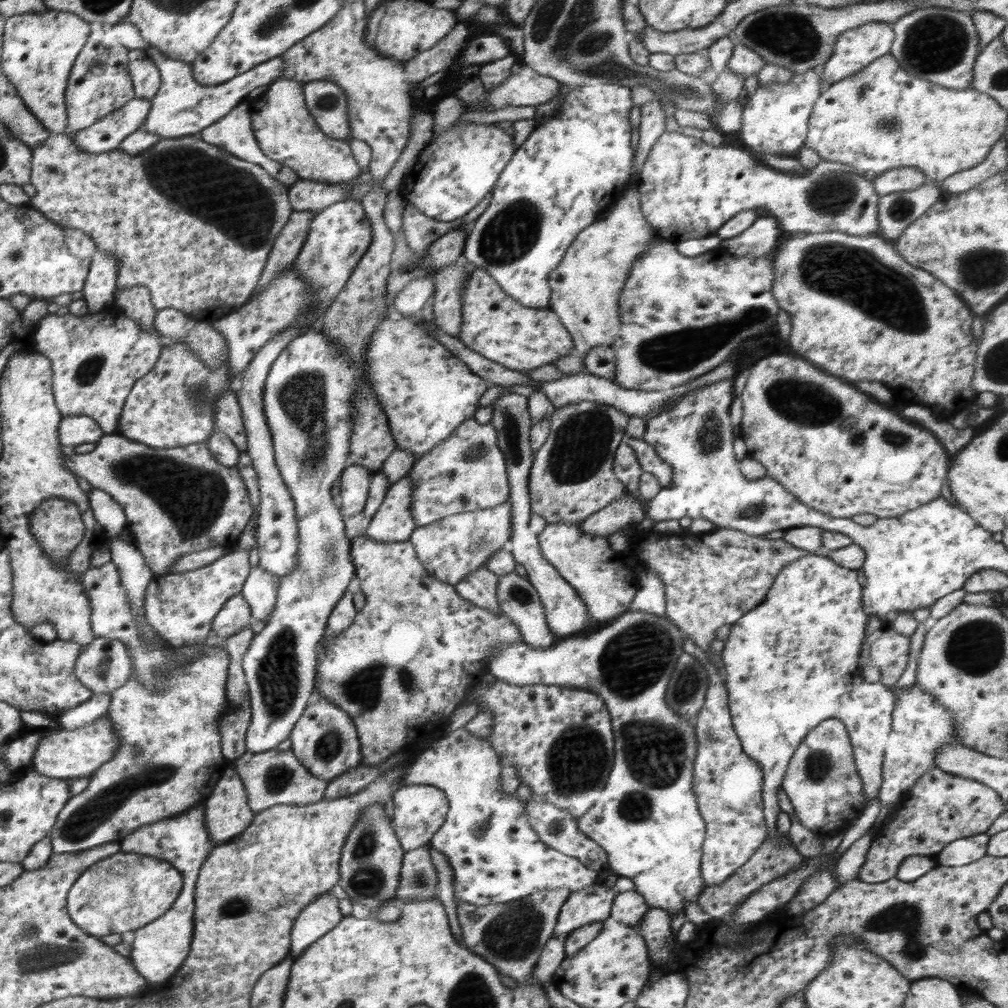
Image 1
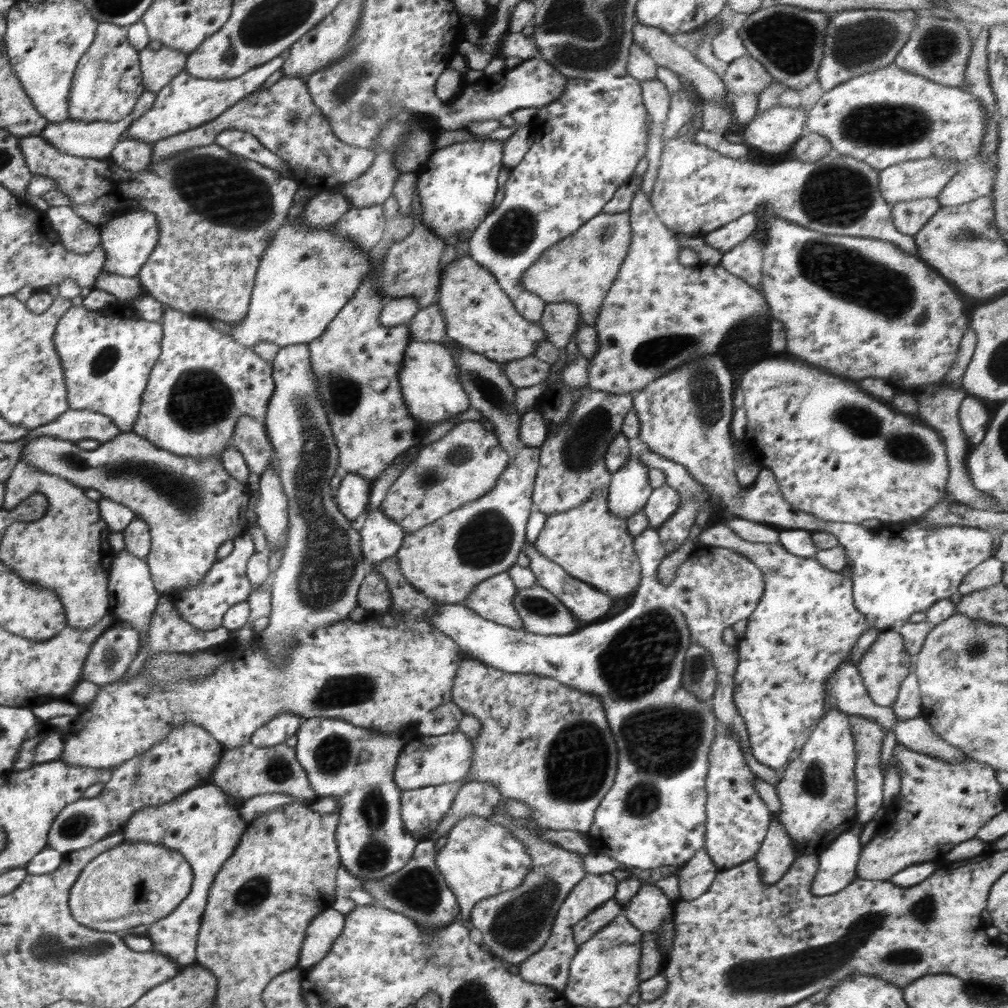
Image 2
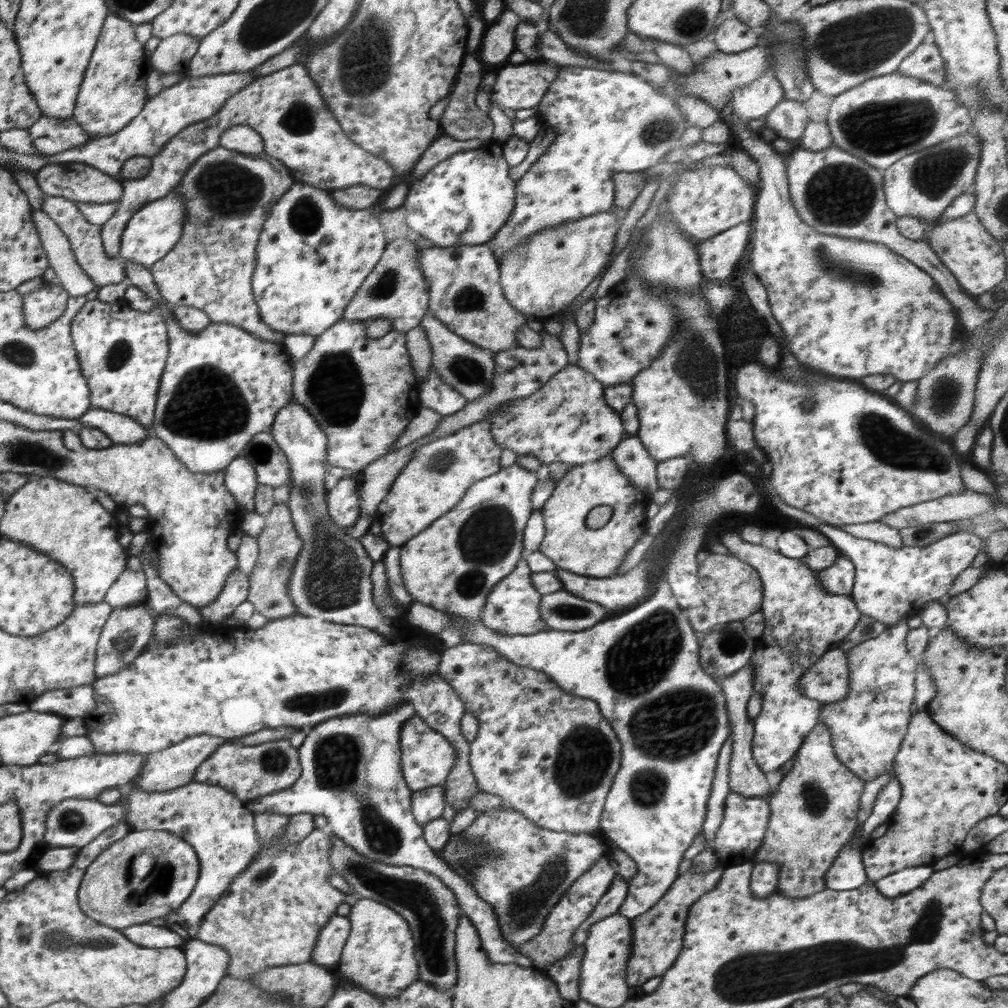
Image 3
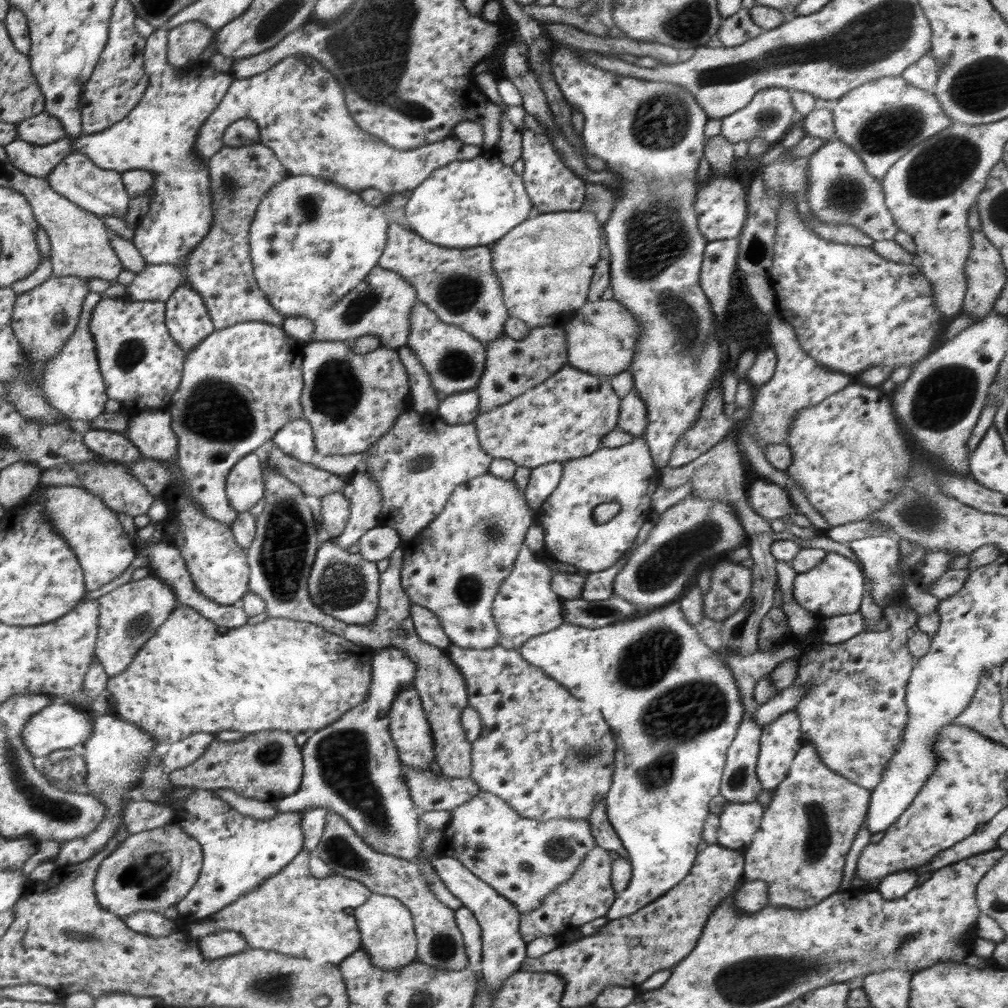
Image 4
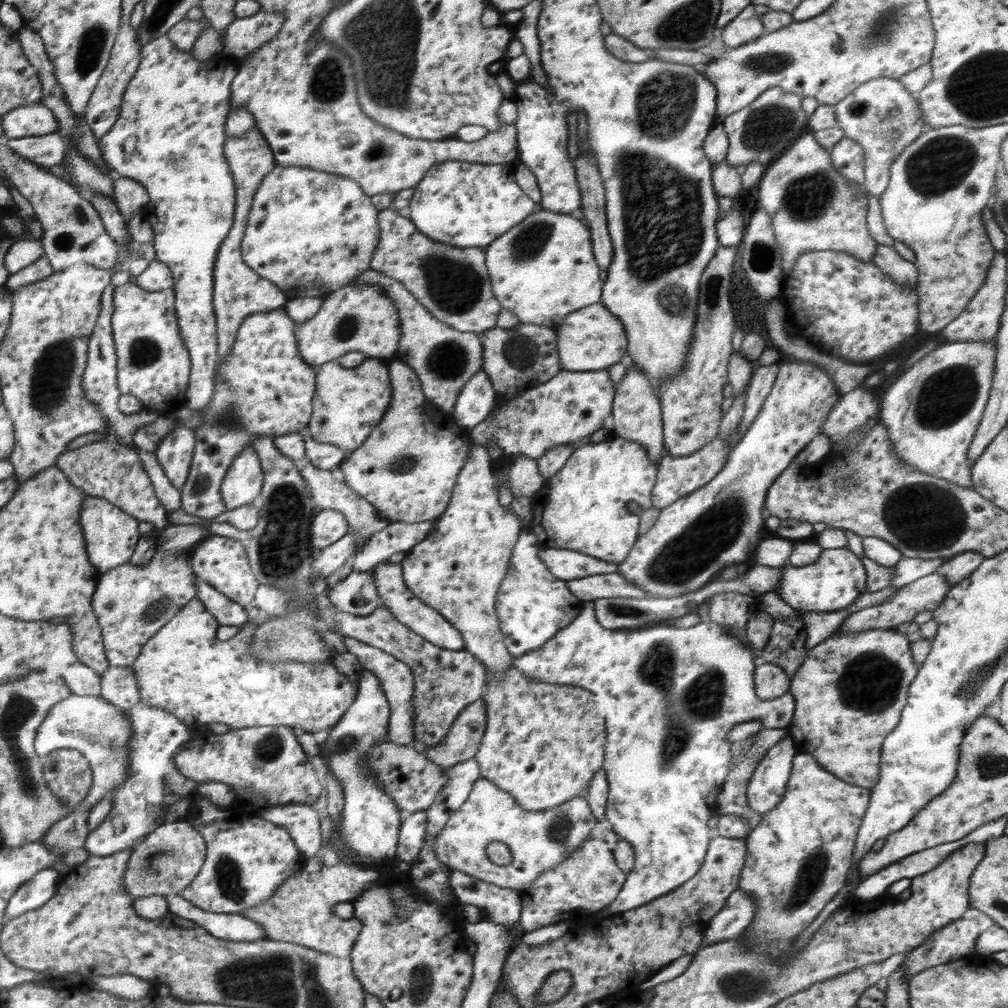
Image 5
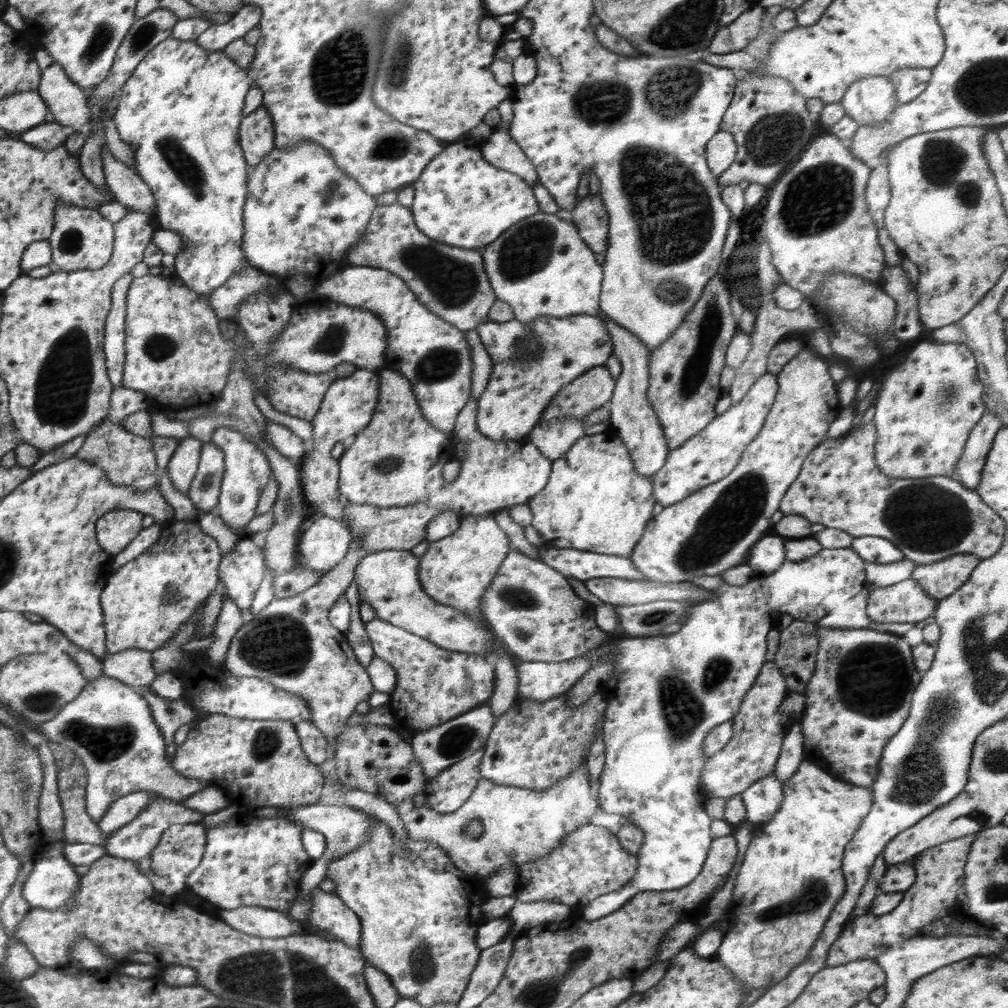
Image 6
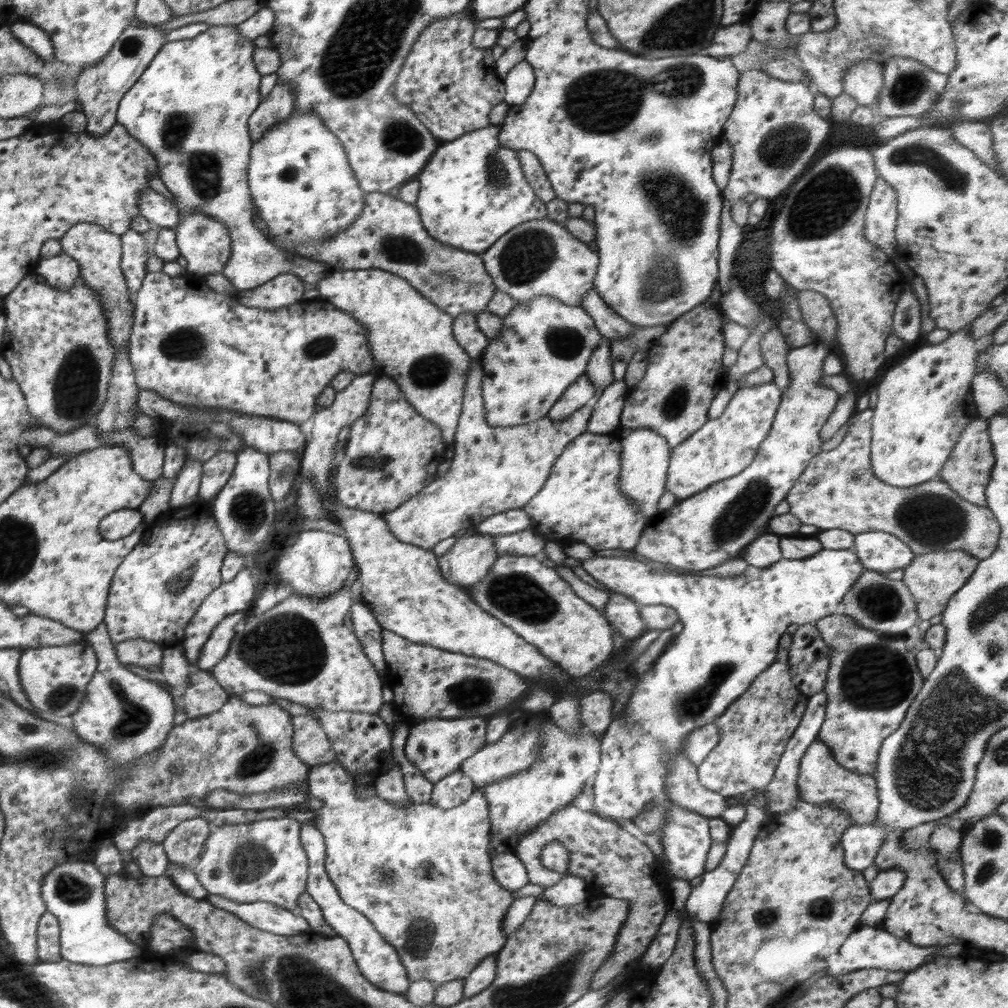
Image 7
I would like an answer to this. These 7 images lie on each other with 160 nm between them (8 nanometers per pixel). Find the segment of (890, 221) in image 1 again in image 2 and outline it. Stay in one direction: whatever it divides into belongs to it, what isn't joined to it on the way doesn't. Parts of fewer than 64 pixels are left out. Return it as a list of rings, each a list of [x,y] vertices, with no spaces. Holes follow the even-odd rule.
[[[919,198],[892,205],[895,227],[908,236],[914,236],[941,208],[936,198]]]

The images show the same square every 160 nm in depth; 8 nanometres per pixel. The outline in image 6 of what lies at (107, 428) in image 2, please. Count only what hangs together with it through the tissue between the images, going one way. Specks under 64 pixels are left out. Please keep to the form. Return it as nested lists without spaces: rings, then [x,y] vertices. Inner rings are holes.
[[[195,436],[181,439],[168,462],[166,472],[172,484],[185,495],[196,474],[202,445],[203,442]]]

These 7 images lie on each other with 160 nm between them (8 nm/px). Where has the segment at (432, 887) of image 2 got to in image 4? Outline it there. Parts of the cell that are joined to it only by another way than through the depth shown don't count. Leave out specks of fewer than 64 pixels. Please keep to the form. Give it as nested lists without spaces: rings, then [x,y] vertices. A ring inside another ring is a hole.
[[[331,810],[327,811],[324,833],[311,854],[326,862],[333,876],[357,880],[374,894],[397,898],[410,911],[414,921],[417,960],[444,970],[460,970],[468,964],[463,936],[455,923],[455,910],[442,904],[430,892],[416,863],[375,851],[356,835],[345,818]]]

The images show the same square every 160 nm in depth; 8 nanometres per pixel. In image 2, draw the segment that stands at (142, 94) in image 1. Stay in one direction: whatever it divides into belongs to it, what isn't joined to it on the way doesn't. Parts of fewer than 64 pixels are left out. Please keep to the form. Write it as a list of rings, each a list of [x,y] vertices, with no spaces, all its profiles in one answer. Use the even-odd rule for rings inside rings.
[[[167,46],[158,51],[144,49],[144,78],[148,78],[148,91],[158,93],[173,80],[176,75],[186,70],[187,56],[181,50]]]

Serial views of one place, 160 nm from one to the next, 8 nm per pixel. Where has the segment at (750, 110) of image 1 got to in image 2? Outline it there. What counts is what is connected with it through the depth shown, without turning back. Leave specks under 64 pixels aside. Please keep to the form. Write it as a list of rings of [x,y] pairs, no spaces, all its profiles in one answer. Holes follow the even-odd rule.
[[[774,106],[768,108],[764,114],[754,116],[750,122],[747,123],[742,137],[744,137],[745,145],[757,147],[761,151],[768,154],[780,154],[786,152],[789,148],[796,145],[800,135],[802,135],[802,126],[805,121],[805,110],[800,107],[798,110],[794,108],[784,108],[784,106]]]

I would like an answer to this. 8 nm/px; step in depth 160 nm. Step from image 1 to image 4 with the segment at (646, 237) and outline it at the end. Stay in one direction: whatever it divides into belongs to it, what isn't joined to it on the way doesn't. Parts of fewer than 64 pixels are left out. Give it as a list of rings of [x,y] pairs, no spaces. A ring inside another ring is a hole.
[[[562,211],[550,213],[534,213],[526,221],[509,230],[502,238],[494,242],[491,250],[492,266],[496,271],[500,281],[501,292],[503,294],[503,303],[506,305],[509,316],[523,320],[530,328],[536,326],[564,327],[584,303],[594,276],[596,265],[600,258],[600,244],[602,244],[602,225],[598,223],[596,216],[592,212],[581,211]]]

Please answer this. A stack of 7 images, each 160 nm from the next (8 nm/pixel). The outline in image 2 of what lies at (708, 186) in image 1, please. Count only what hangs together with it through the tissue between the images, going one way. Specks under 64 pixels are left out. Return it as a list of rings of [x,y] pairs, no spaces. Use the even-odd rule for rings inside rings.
[[[683,88],[676,94],[669,94],[670,107],[668,117],[664,122],[664,138],[662,138],[662,154],[658,174],[650,194],[652,204],[658,219],[669,231],[689,234],[696,238],[705,237],[721,226],[735,221],[750,212],[756,212],[758,207],[772,207],[772,213],[782,219],[795,222],[825,235],[844,235],[870,237],[881,241],[893,242],[904,252],[921,260],[913,236],[902,234],[893,223],[892,205],[885,202],[879,189],[880,170],[868,166],[865,162],[851,156],[828,154],[816,162],[802,162],[798,158],[786,160],[766,166],[752,159],[735,159],[724,156],[710,148],[704,148],[692,140],[676,136],[680,128],[688,121],[698,116],[700,98],[688,97],[688,89]]]

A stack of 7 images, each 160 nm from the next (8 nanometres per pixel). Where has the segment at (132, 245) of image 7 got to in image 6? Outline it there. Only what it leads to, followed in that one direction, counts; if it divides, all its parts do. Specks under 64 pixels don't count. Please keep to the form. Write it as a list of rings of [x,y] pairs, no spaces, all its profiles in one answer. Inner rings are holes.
[[[131,272],[120,277],[112,287],[110,312],[104,325],[102,351],[106,359],[106,374],[113,390],[121,385],[123,369],[126,366],[126,293],[133,276]]]

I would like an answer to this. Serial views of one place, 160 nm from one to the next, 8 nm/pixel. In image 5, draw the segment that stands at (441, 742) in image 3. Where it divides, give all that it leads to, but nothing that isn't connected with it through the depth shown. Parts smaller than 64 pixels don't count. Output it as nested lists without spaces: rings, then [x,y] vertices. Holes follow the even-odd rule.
[[[344,636],[343,639],[348,652],[352,652],[358,658],[362,668],[366,671],[372,671],[380,679],[380,688],[382,688],[391,708],[387,726],[387,738],[402,746],[413,746],[416,738],[413,729],[412,693],[414,693],[414,679],[412,671],[404,662],[383,650],[364,644],[364,642],[360,642],[355,638]]]

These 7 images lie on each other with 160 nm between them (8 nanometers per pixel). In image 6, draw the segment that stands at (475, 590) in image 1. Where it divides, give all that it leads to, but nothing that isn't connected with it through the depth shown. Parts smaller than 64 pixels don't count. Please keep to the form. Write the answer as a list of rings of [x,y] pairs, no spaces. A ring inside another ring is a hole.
[[[512,549],[496,572],[490,587],[481,598],[481,612],[495,638],[502,641],[519,662],[558,662],[577,657],[587,650],[596,649],[612,640],[612,632],[602,631],[596,623],[595,606],[579,598],[563,574],[558,573],[544,562],[532,560],[526,554]]]

